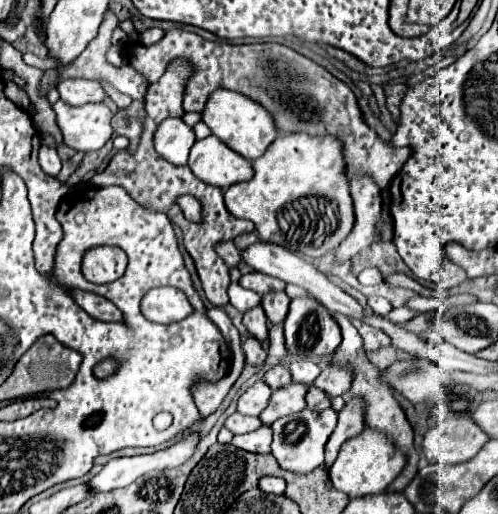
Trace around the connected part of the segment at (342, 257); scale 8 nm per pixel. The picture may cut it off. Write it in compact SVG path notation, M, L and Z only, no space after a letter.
M365 176L357 178L357 182L351 182L351 198L353 198L353 212L355 212L355 224L349 232L349 236L333 250L335 262L347 262L351 260L359 250L367 248L371 242L375 242L375 226L381 212L381 196L379 188Z

